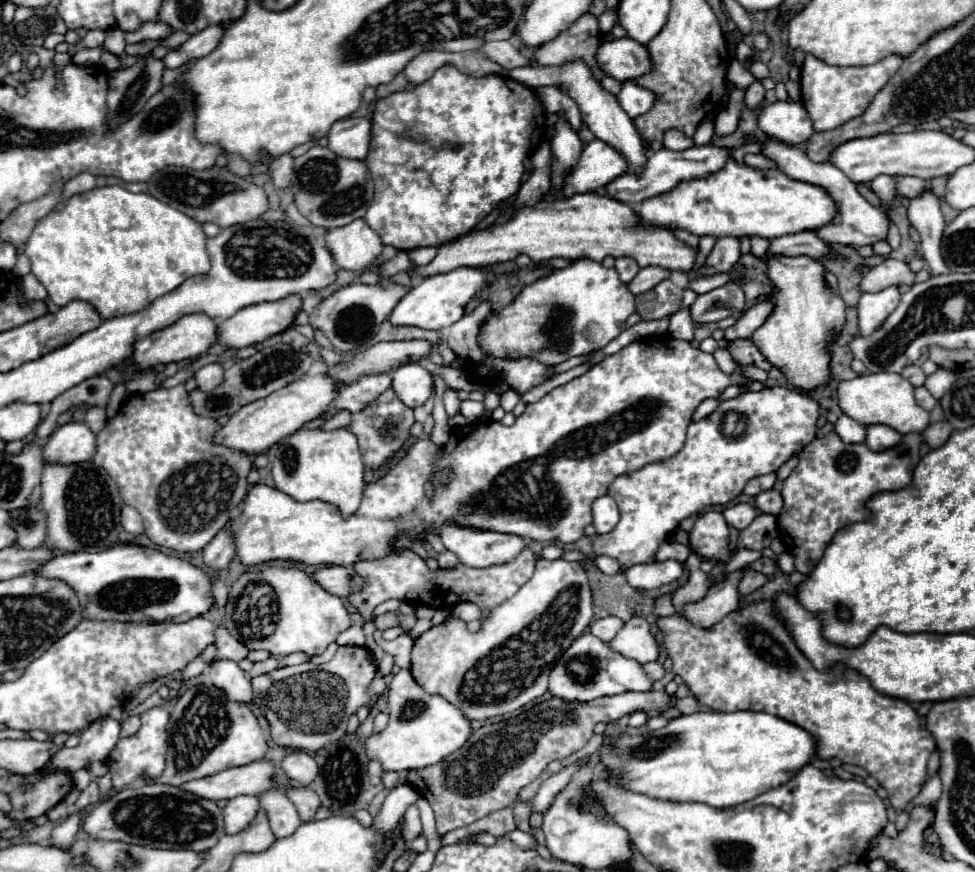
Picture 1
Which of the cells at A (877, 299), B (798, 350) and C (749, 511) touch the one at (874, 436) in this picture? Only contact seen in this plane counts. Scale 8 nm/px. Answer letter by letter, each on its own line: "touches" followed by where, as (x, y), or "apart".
A: apart
B: apart
C: apart

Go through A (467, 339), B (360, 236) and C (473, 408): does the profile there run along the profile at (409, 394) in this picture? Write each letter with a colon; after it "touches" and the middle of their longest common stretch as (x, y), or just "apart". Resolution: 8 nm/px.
A: apart
B: apart
C: apart

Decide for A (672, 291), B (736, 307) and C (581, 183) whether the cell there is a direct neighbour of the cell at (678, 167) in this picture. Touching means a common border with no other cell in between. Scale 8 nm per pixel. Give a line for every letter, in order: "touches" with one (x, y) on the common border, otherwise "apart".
A: apart
B: apart
C: touches (616, 177)

